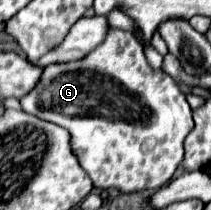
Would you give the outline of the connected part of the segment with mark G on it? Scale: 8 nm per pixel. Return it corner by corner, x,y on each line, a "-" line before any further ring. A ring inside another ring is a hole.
109,29
105,41
101,45
97,45
87,57
79,59
79,61
67,61
65,65
49,65
45,71
43,71
43,77
41,81
37,83
37,87
21,97
21,107
25,113
31,113
39,119
45,119
45,121
51,121
51,123
57,123
61,127
65,127
69,133
71,133
71,149
73,153
77,155
81,167
87,171
87,175
91,177
93,185
97,189
119,189
123,193
133,193
133,191
143,191
143,189
159,189
163,187
177,171
181,159
183,159
183,139
189,135
189,131
193,129
193,111
186,100
185,95
181,93
181,89
173,83
173,79
169,75
165,75
163,71
159,69
153,69
145,55
143,55
143,45
133,37
133,33
129,31
123,31
123,29

